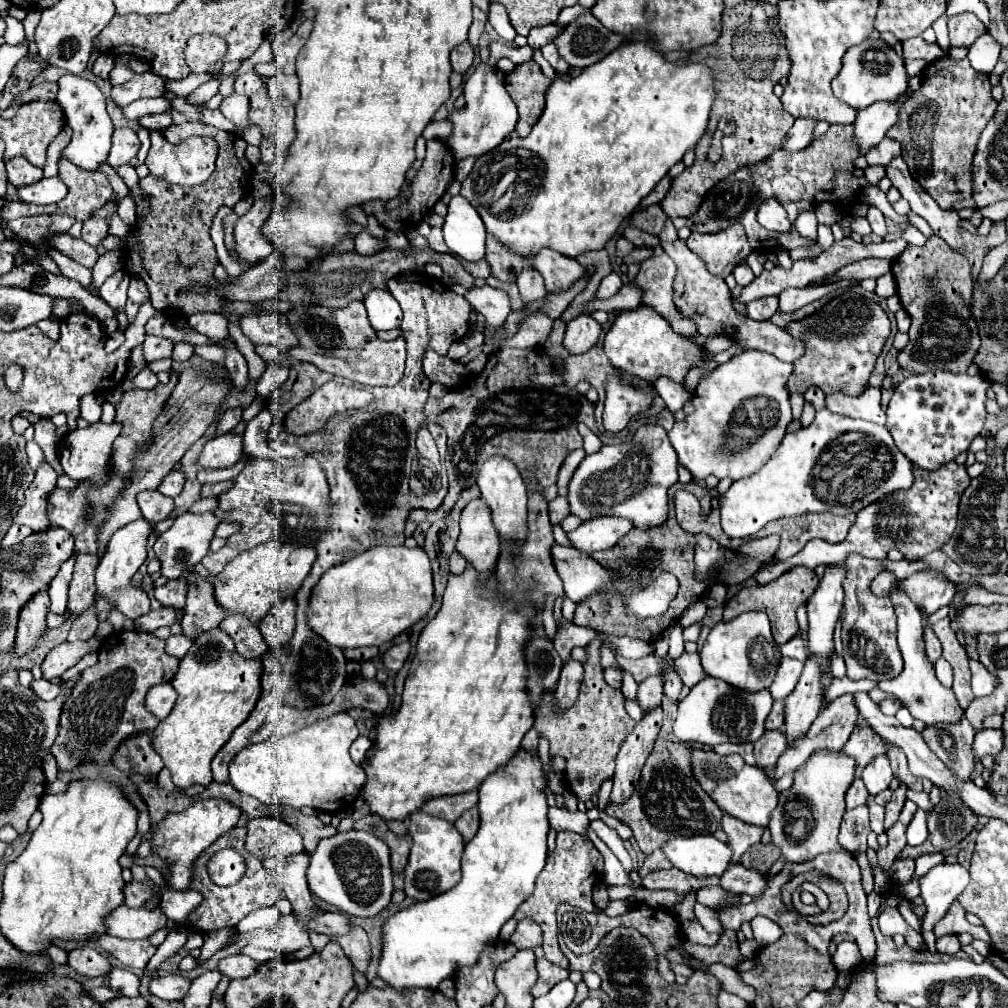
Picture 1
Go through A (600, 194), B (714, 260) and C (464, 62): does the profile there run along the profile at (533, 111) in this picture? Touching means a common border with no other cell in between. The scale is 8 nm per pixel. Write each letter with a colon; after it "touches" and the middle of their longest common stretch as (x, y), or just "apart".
A: touches (538, 117)
B: apart
C: apart

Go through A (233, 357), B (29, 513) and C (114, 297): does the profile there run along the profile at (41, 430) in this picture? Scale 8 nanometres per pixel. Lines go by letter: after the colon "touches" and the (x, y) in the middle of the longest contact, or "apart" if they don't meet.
A: apart
B: touches (52, 467)
C: apart

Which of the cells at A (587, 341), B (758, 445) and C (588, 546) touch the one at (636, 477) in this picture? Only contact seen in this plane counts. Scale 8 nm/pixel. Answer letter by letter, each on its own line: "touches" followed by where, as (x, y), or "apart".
A: apart
B: touches (672, 447)
C: touches (612, 516)

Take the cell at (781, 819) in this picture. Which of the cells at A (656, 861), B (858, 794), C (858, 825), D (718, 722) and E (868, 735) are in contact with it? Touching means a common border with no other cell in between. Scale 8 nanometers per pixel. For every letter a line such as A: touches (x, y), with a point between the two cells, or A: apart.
A: apart
B: touches (847, 792)
C: touches (839, 830)
D: apart
E: touches (852, 758)

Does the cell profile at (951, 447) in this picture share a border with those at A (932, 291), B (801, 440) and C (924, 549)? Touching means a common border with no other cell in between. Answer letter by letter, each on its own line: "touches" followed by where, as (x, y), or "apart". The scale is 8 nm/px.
A: touches (941, 370)
B: touches (897, 446)
C: touches (932, 469)

